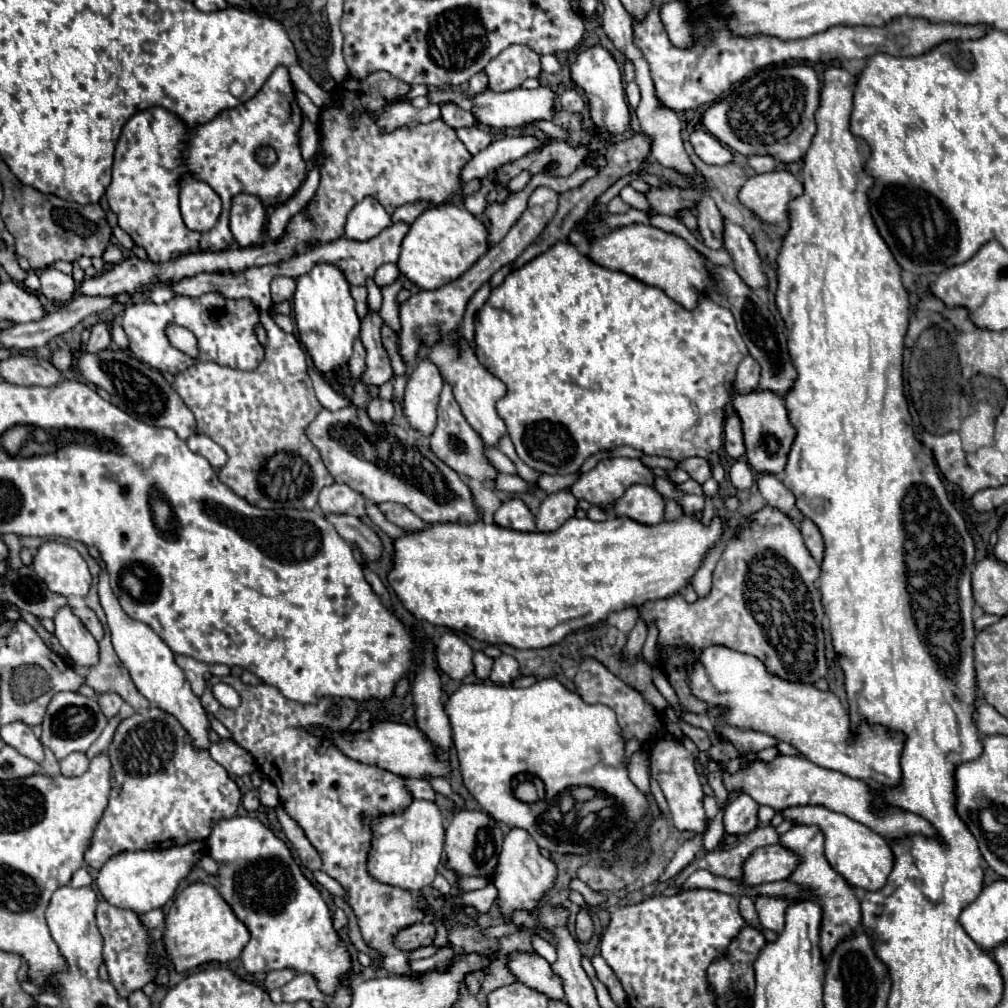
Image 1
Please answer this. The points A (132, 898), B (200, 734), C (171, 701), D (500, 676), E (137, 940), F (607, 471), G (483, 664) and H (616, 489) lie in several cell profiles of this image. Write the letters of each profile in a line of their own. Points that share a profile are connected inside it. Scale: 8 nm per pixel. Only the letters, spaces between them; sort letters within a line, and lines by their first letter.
A
B C
D
E
F H
G

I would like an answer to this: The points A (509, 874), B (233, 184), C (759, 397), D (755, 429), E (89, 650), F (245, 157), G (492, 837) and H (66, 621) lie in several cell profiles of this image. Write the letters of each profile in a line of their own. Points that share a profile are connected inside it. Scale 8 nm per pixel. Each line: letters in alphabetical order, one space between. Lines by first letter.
A
B F
C D
E H
G

